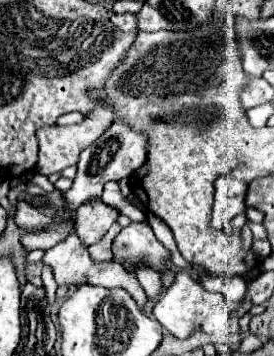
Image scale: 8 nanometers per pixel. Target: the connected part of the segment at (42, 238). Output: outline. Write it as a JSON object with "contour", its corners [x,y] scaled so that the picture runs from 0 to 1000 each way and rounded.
{"contour":[[[223,624],[223,629],[186,629],[172,635],[164,646],[150,652],[106,652],[106,657],[84,657],[77,663],[77,680],[99,702],[128,702],[128,697],[150,697],[150,702],[179,702],[193,697],[201,685],[230,680],[252,657],[259,657],[266,635],[252,624]]]}

